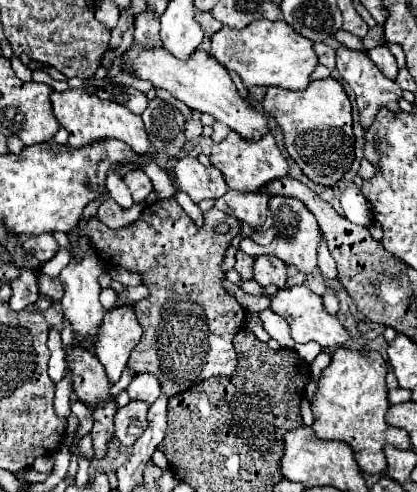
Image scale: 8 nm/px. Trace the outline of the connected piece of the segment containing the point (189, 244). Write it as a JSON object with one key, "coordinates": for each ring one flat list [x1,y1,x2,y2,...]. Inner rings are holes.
{"coordinates":[[169,197,161,199,157,205,157,225,139,217,127,227,111,229,97,217,91,217,81,219,77,231,81,237,89,237,105,263,143,273,145,283,151,289,147,297,151,305,135,305,143,337,129,357,133,373,155,373,167,397,173,397,207,377,235,373,237,353,233,349,233,335,243,327,245,309,241,309,235,297,223,289,221,277,225,273,221,271,221,261,229,241,239,233,239,219,213,209,205,227,199,229,181,209,177,199],[221,221,229,225,229,231,223,235,215,231]]}

